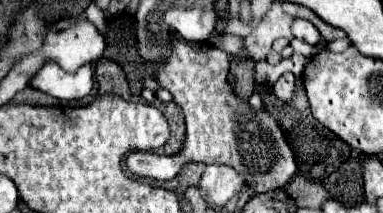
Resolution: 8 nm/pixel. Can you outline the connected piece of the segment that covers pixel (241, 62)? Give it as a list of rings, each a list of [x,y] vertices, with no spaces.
[[[234,57],[230,63],[228,81],[230,81],[230,85],[238,97],[248,99],[254,91],[254,61]]]

